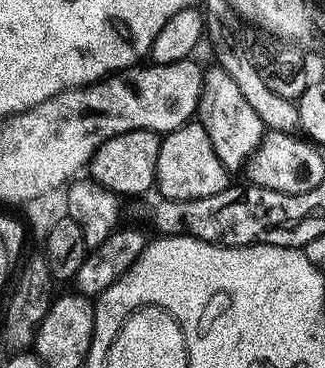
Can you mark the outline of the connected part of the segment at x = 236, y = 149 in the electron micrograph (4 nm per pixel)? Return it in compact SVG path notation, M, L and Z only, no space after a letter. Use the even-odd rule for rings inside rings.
M220 66L205 68L196 119L204 125L204 133L208 133L208 141L212 141L212 149L216 149L216 157L220 157L227 172L234 173L241 167L243 170L249 164L250 156L262 144L264 126L260 117L245 101L232 77Z

